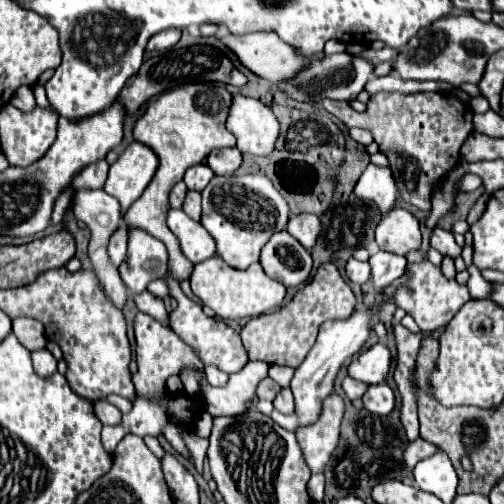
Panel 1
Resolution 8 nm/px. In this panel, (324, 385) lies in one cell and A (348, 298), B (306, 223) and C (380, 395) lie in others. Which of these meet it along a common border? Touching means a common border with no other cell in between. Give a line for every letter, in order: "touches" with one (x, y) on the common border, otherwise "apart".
A: touches (318, 333)
B: apart
C: apart

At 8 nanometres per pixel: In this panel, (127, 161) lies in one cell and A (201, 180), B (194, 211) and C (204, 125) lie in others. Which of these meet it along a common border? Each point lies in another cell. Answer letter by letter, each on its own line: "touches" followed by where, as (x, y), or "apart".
A: apart
B: apart
C: touches (153, 174)

